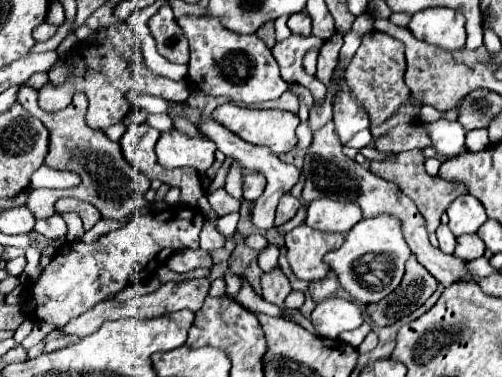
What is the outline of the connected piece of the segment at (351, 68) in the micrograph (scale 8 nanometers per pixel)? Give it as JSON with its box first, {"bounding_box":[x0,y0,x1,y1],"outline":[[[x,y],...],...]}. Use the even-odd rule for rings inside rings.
{"bounding_box":[346,30,410,126],"outline":[[[376,30],[362,38],[360,48],[356,50],[354,58],[350,60],[350,64],[346,68],[346,80],[348,80],[356,100],[368,110],[370,120],[372,120],[370,126],[382,124],[410,96],[410,88],[402,80],[404,70],[406,70],[406,60],[404,60],[402,42],[390,38],[388,34],[376,32]]]}

